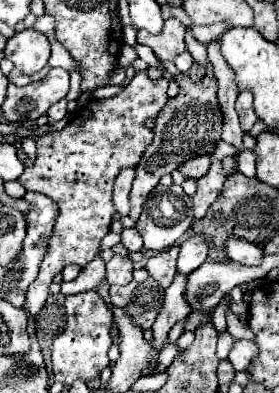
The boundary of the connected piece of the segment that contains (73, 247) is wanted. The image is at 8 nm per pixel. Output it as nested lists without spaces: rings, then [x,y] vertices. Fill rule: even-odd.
[[[135,71],[131,83],[117,97],[93,99],[61,131],[51,131],[35,139],[37,159],[33,167],[25,167],[19,183],[27,191],[51,197],[59,205],[59,217],[39,275],[27,291],[25,309],[29,311],[31,327],[35,315],[45,305],[53,277],[65,265],[85,267],[99,255],[101,239],[109,233],[111,219],[117,213],[111,201],[113,181],[121,169],[135,167],[151,143],[153,131],[145,125],[145,119],[155,119],[167,103],[167,85],[167,79],[151,79],[147,71]]]

